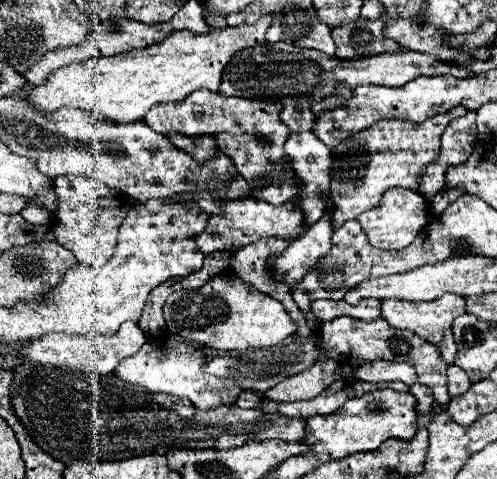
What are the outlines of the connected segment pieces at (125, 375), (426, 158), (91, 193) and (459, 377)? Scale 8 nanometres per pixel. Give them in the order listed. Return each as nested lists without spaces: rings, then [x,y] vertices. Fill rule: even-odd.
[[[165,339],[161,343],[145,343],[135,355],[123,359],[117,369],[113,371],[117,377],[121,377],[127,383],[141,385],[151,393],[171,393],[177,397],[187,397],[197,409],[213,409],[219,405],[231,405],[243,389],[231,379],[225,377],[211,377],[203,373],[203,365],[207,363],[207,355],[185,341],[177,339]]]
[[[459,107],[451,113],[427,119],[423,125],[411,121],[377,121],[375,125],[347,137],[333,149],[331,165],[331,199],[333,199],[333,227],[341,227],[349,219],[357,219],[359,213],[373,209],[381,203],[381,197],[391,187],[417,189],[419,175],[439,155],[443,129],[453,117],[463,115]],[[455,113],[455,115],[453,115]]]
[[[59,175],[55,179],[55,193],[59,193],[59,209],[55,213],[59,223],[53,227],[57,243],[69,249],[81,265],[103,267],[115,253],[119,225],[135,201],[117,189],[103,185],[101,181],[79,175]]]
[[[451,365],[447,369],[447,387],[449,387],[449,397],[451,399],[467,393],[471,389],[471,385],[473,383],[469,381],[469,377],[457,365]]]

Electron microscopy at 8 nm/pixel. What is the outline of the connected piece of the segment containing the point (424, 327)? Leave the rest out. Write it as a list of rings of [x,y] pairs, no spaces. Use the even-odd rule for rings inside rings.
[[[445,293],[443,297],[439,297],[435,301],[429,301],[429,303],[413,303],[413,301],[401,301],[401,299],[387,299],[387,301],[381,303],[381,313],[383,313],[383,317],[387,317],[387,323],[391,327],[413,331],[419,337],[431,341],[433,345],[439,345],[439,351],[441,351],[443,359],[449,365],[455,361],[457,345],[453,341],[451,323],[455,321],[455,317],[465,313],[465,299],[459,297],[457,293]]]

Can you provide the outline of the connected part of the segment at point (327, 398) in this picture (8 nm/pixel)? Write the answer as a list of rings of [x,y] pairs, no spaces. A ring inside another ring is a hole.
[[[339,379],[315,399],[295,401],[295,403],[275,403],[275,401],[263,399],[261,409],[263,411],[271,411],[271,413],[277,411],[277,413],[281,413],[285,417],[327,415],[327,413],[335,413],[335,409],[343,407],[345,401],[351,399],[351,397],[359,397],[363,393],[369,393],[369,391],[375,391],[375,389],[387,389],[387,387],[391,387],[395,391],[409,391],[409,385],[405,385],[401,381],[385,381],[385,383],[379,383],[379,385],[371,385],[367,381]]]

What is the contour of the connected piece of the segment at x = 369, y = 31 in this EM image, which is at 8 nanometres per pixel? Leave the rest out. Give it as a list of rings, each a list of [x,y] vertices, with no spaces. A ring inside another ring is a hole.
[[[359,19],[355,25],[341,25],[331,31],[337,45],[337,57],[343,61],[361,59],[373,53],[395,51],[397,45],[391,39],[383,37],[383,21],[365,21]]]

